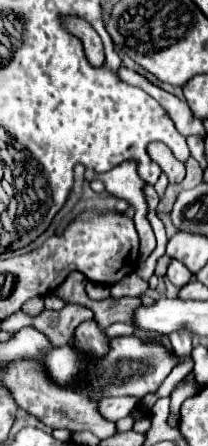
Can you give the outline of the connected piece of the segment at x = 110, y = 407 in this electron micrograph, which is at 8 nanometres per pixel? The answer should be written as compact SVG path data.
M120 396L120 398L104 398L98 404L98 412L102 412L102 416L110 422L118 422L120 418L128 416L134 408L138 408L140 400L132 398L132 396Z

